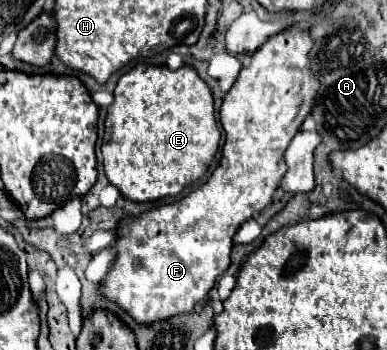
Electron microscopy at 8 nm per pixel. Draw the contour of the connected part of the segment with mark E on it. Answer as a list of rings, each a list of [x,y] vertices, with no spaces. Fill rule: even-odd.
[[[152,64],[134,66],[116,84],[114,102],[108,108],[104,128],[104,172],[110,184],[114,184],[124,198],[134,202],[152,202],[164,196],[180,194],[188,184],[204,176],[220,144],[220,130],[214,116],[212,90],[192,66],[182,66],[178,70]]]

